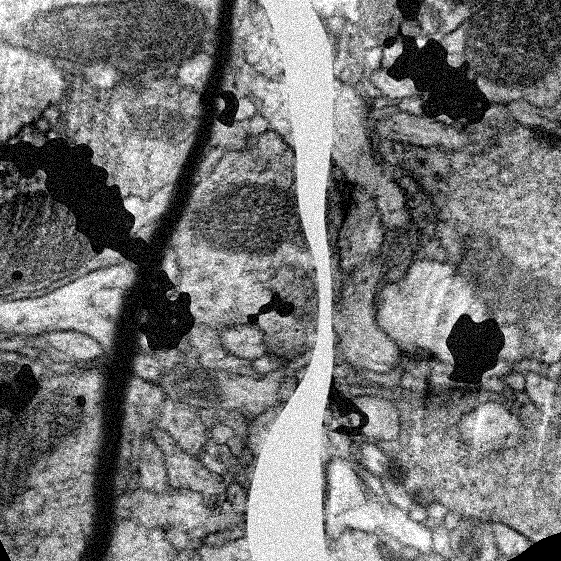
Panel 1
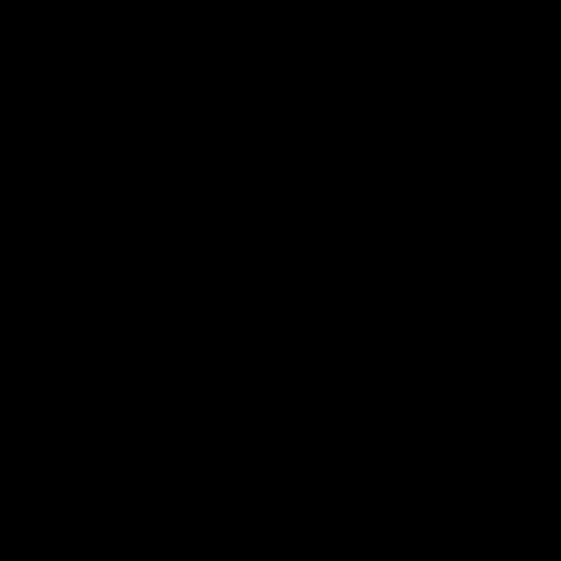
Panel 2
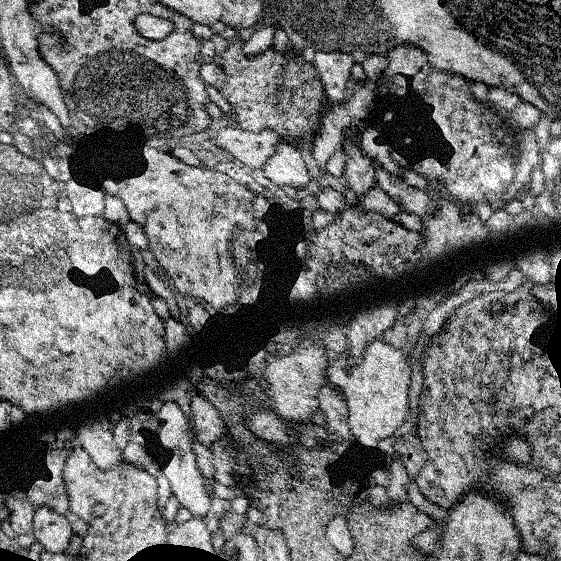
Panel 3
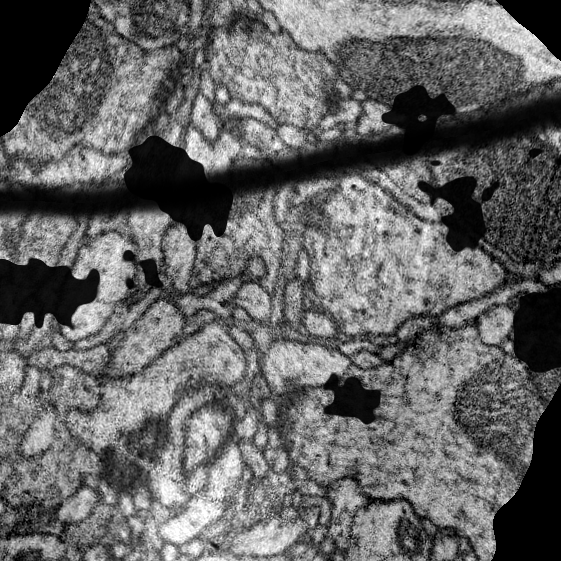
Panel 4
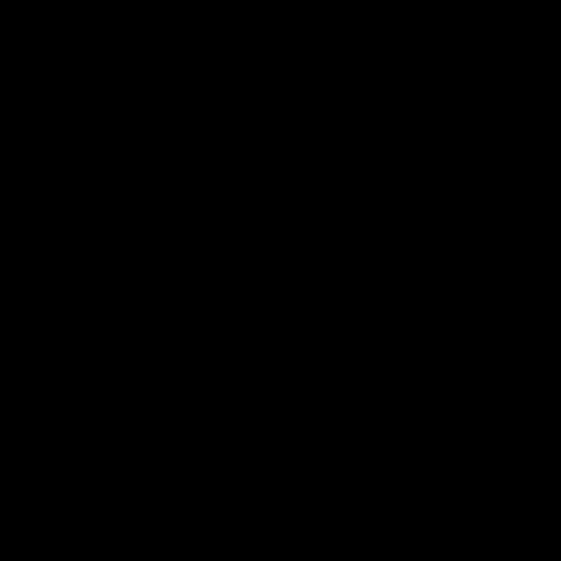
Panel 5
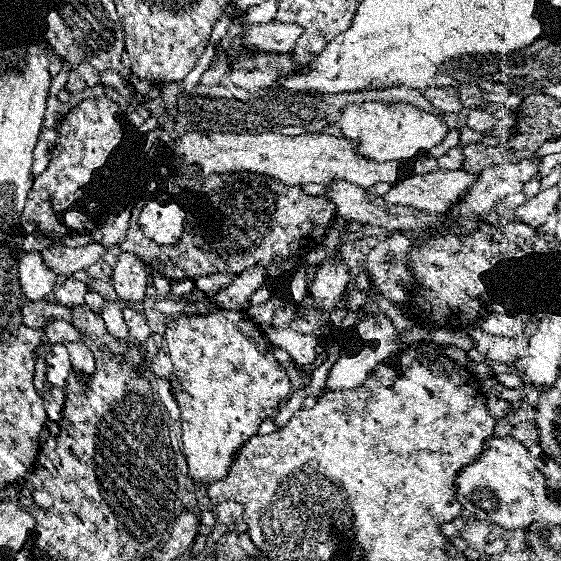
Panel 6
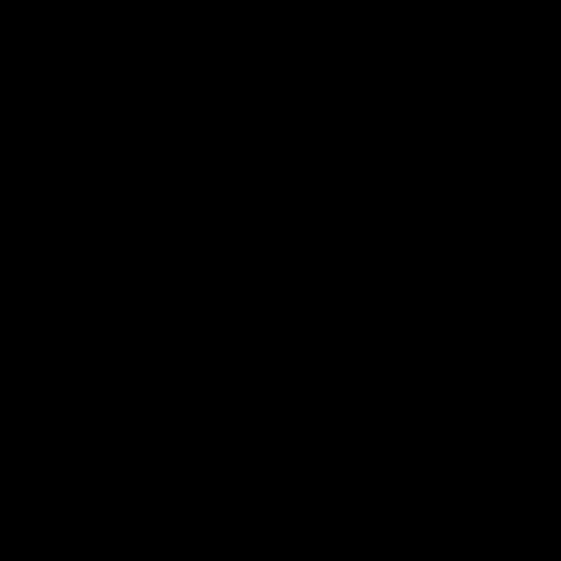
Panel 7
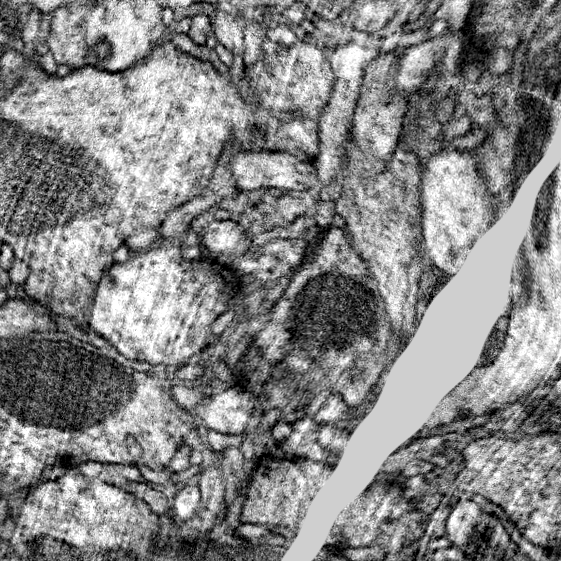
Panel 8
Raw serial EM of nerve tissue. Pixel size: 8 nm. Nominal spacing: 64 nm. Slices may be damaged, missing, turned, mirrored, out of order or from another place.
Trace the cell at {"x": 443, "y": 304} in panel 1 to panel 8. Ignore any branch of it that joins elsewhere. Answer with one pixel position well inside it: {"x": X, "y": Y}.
{"x": 457, "y": 219}

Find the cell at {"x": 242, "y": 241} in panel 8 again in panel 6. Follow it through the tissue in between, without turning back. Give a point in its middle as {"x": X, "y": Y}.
{"x": 303, "y": 349}

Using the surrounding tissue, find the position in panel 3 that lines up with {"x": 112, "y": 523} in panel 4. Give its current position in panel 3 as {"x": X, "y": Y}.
{"x": 242, "y": 531}

